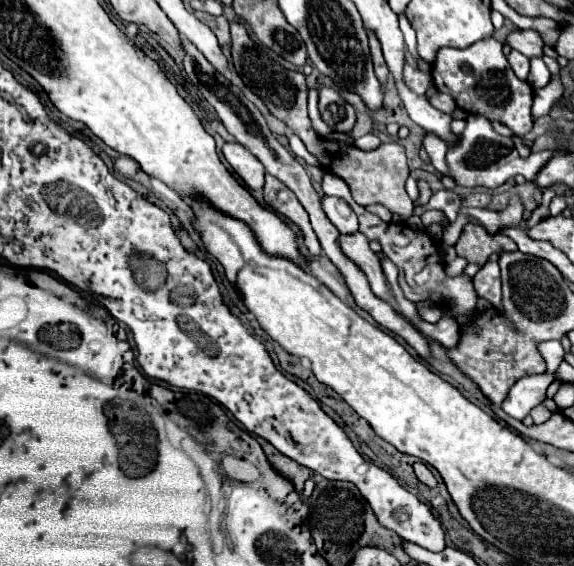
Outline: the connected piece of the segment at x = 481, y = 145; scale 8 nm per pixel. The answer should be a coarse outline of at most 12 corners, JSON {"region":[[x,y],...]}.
{"region":[[471,114],[447,150],[447,176],[495,190],[535,182],[553,152],[521,158],[487,118]]}

